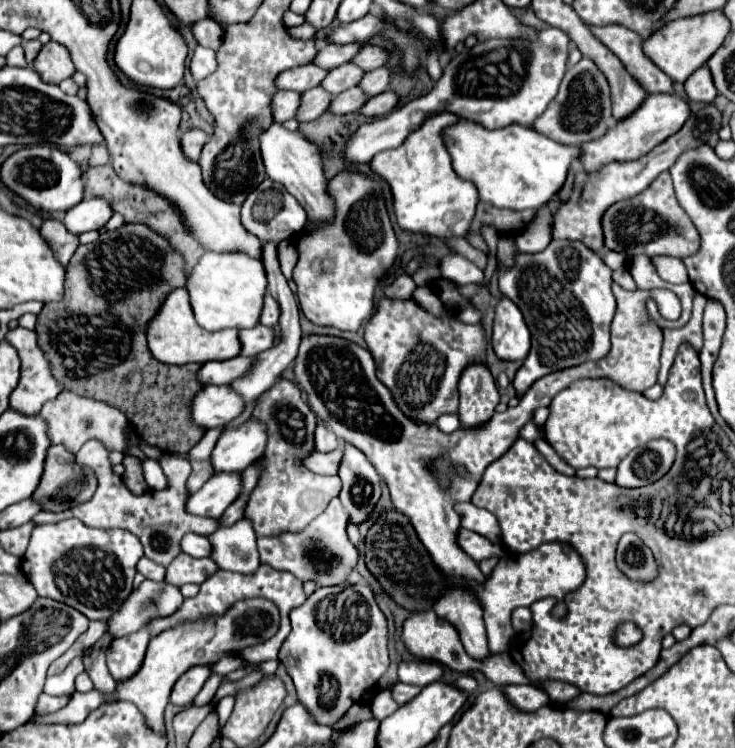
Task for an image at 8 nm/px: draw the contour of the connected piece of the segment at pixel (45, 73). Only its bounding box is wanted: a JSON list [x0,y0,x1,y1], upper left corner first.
[35,40,77,84]

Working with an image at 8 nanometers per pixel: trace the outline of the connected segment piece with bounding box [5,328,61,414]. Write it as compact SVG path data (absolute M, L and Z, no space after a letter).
M15 328L15 330L9 330L5 338L7 338L7 342L13 342L13 346L17 348L19 358L21 358L21 380L11 394L11 408L21 410L21 414L39 414L41 406L47 400L53 400L61 392L61 386L53 378L51 366L49 366L47 358L43 356L43 350L37 344L37 332L27 330L27 328Z

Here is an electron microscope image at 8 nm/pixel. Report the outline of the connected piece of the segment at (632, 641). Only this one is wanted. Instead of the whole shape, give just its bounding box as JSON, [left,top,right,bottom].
[613,622,643,648]

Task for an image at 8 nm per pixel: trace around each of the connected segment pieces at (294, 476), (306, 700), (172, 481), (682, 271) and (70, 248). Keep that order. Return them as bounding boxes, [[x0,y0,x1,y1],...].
[[245,378,342,536],[279,584,389,726],[33,440,219,568],[652,256,689,284],[41,218,79,266]]

